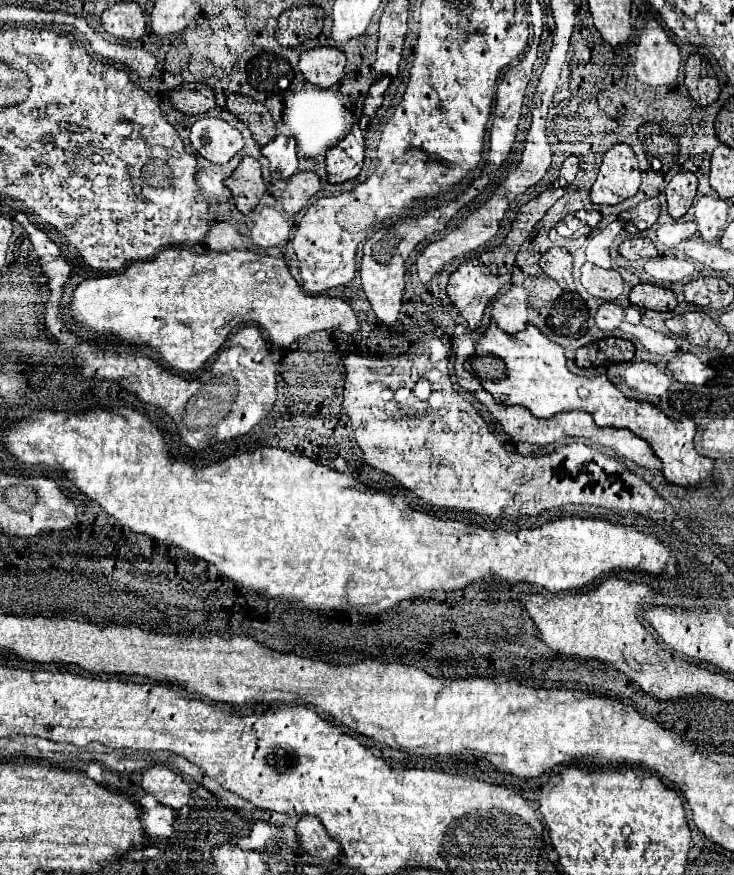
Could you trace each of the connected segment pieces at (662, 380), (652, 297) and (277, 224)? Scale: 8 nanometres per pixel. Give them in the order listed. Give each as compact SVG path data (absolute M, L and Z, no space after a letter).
M634 362L626 368L624 380L630 388L650 396L662 396L670 390L670 376L652 362Z
M638 284L632 288L630 302L638 308L648 308L656 312L672 312L676 308L676 294L662 286L652 284Z
M262 208L260 216L252 226L252 242L260 248L272 248L286 244L288 236L290 236L288 220L274 208Z

